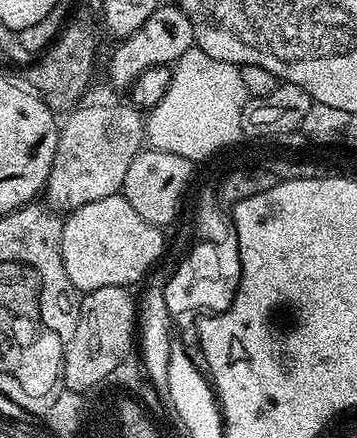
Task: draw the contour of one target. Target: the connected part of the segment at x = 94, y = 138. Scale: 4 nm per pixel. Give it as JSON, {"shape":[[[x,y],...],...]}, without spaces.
{"shape":[[[126,101],[84,106],[74,107],[61,120],[56,157],[44,188],[45,202],[58,213],[79,211],[92,201],[119,194],[128,165],[144,147],[146,121],[139,108]]]}

